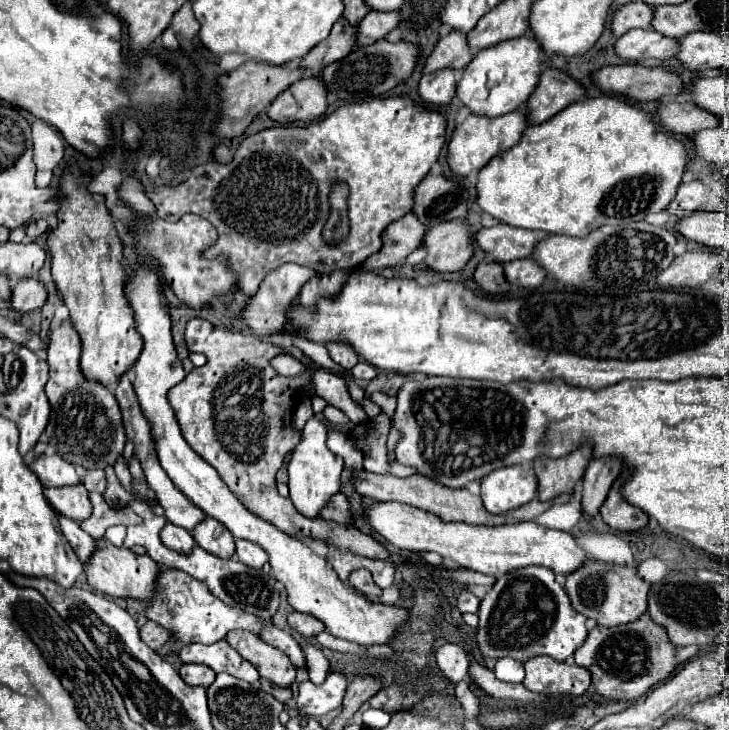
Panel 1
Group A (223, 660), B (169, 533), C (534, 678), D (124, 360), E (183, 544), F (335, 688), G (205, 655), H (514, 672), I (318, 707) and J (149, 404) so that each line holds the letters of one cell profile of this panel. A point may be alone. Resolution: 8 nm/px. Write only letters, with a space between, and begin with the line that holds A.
A G
B E
C
D
F I
H
J

